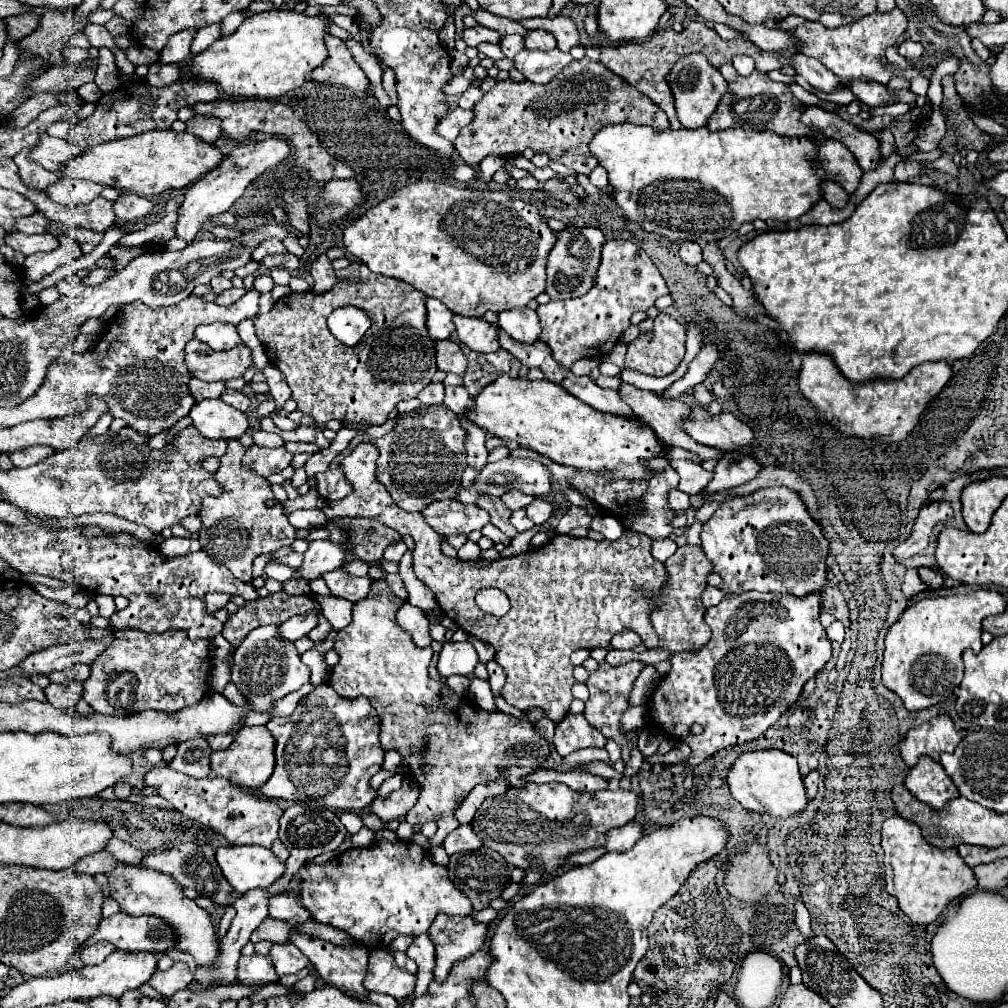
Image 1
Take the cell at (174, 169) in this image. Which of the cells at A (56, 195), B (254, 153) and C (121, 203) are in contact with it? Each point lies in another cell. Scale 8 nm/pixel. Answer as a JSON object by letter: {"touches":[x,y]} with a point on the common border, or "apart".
{"A":{"touches":[81,179]},"B":{"touches":[205,175]},"C":{"touches":[135,194]}}

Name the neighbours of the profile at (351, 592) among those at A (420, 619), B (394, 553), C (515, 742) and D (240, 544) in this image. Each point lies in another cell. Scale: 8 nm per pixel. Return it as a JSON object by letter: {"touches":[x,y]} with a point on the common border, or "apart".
{"A":"apart","B":"apart","C":{"touches":[365,595]},"D":"apart"}

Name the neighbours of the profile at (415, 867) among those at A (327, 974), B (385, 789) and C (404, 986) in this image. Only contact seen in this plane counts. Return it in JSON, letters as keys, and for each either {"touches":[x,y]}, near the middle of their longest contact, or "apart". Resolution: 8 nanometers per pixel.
{"A":{"touches":[363,945]},"B":"apart","C":{"touches":[378,948]}}

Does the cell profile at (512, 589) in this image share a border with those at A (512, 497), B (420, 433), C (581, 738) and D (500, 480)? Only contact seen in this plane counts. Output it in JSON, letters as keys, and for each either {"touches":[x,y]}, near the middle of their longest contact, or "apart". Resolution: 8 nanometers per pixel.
{"A":"apart","B":{"touches":[385,487]},"C":{"touches":[563,719]},"D":"apart"}

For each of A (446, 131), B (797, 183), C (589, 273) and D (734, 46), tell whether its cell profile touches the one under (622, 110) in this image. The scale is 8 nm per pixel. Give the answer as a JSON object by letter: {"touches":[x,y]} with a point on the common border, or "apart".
{"A":{"touches":[464,126]},"B":{"touches":[616,124]},"C":"apart","D":{"touches":[637,90]}}

